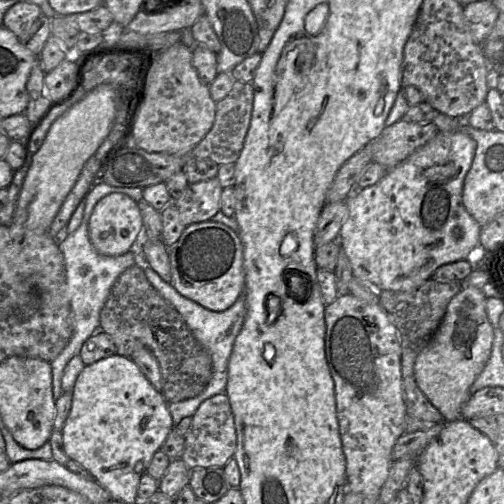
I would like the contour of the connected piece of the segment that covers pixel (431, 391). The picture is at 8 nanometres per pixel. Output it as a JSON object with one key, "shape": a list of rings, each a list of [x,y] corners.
{"shape":[[[462,286],[461,290],[448,303],[437,330],[415,361],[416,383],[425,397],[441,413],[445,423],[462,418],[462,408],[471,396],[471,386],[485,368],[491,355],[494,333],[486,313],[486,299],[479,288]]]}

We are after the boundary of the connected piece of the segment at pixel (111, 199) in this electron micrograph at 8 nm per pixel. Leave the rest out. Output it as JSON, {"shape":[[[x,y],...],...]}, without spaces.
{"shape":[[[110,193],[95,205],[88,223],[89,238],[101,255],[117,256],[130,251],[143,225],[140,204],[123,193]]]}

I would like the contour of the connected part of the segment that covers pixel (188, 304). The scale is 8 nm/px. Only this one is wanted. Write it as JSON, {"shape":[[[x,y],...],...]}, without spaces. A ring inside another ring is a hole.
{"shape":[[[144,264],[144,273],[153,287],[179,312],[195,339],[209,352],[212,358],[213,377],[204,391],[195,398],[168,404],[175,427],[183,418],[193,417],[202,402],[217,394],[226,393],[228,362],[235,339],[244,324],[246,301],[242,294],[230,308],[224,311],[208,310],[197,302],[181,295],[170,283],[164,281],[149,264]]]}

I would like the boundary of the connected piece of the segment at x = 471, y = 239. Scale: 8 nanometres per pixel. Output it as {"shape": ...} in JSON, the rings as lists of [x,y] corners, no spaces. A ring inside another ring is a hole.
{"shape":[[[439,132],[374,185],[355,190],[345,200],[348,216],[338,242],[347,255],[353,277],[371,284],[378,291],[414,291],[442,265],[465,260],[479,243],[481,226],[462,203],[462,188],[475,155],[476,142],[465,132]]]}

